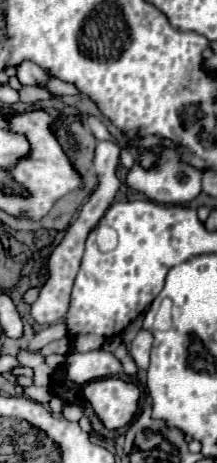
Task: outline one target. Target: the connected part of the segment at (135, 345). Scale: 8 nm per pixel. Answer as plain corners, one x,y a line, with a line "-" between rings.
141,329
137,333
137,337
133,339
133,343
131,343
131,355
133,355
133,359
135,359
139,369
147,369
151,347
153,347
153,335
151,335
151,331

